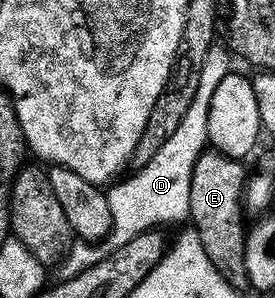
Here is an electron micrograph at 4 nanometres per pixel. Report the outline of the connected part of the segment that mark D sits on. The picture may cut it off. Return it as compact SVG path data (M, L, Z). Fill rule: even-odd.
M213 46L208 49L206 62L202 62L202 74L198 78L198 90L194 93L194 102L190 102L190 110L186 110L186 118L178 122L178 130L174 130L174 134L166 138L166 146L162 146L162 150L158 150L158 154L154 154L154 158L150 158L146 166L135 169L131 173L133 176L125 175L117 179L107 189L106 195L112 219L110 240L113 240L113 245L128 244L144 232L159 229L161 227L159 224L176 224L180 219L188 216L194 162L198 162L200 153L205 151L208 144L210 98L214 98L214 90L218 90L218 82L222 82L222 78L226 78L228 73L233 71L232 63L234 60L227 47Z

